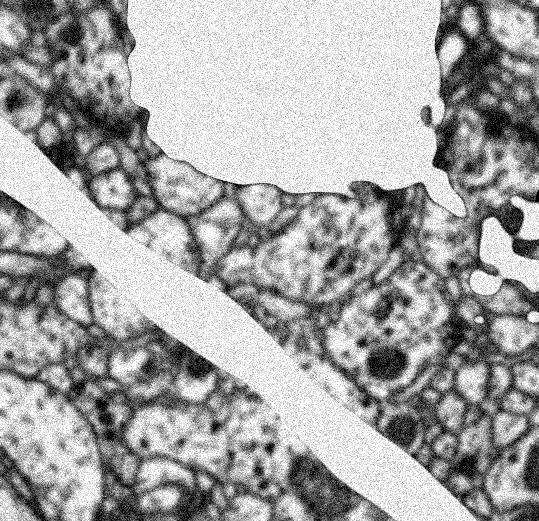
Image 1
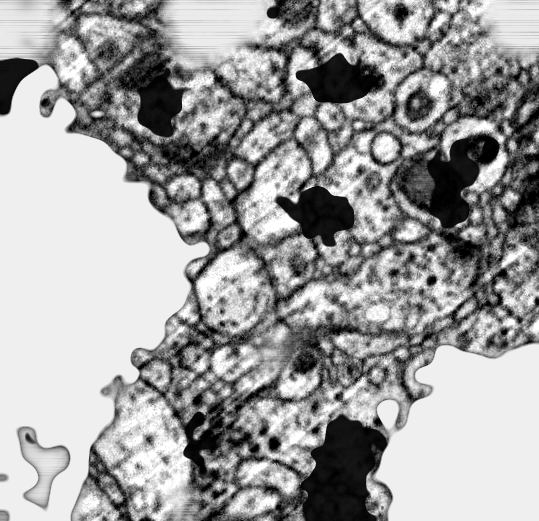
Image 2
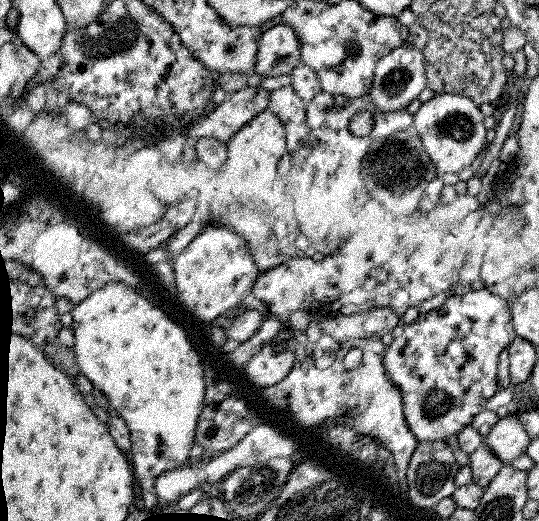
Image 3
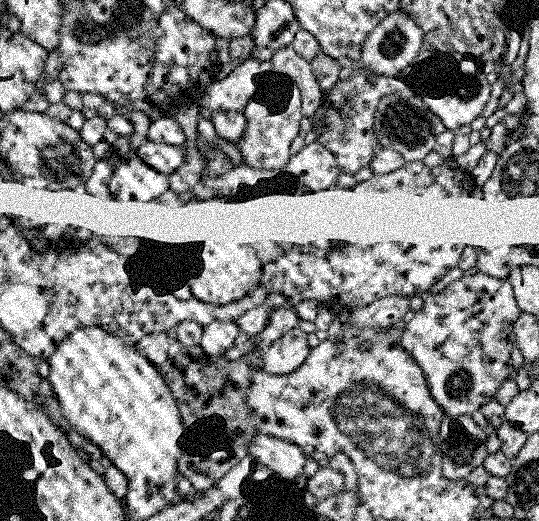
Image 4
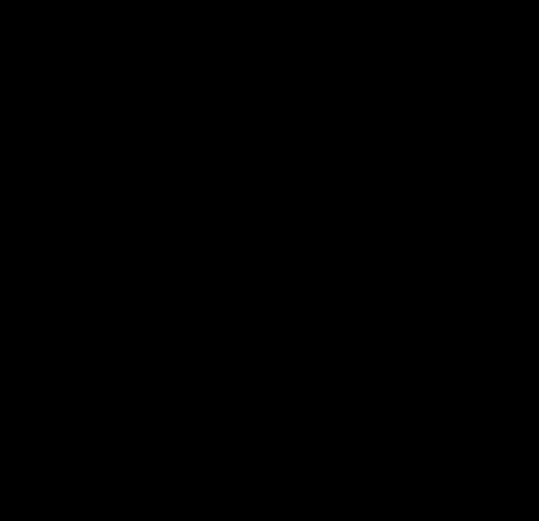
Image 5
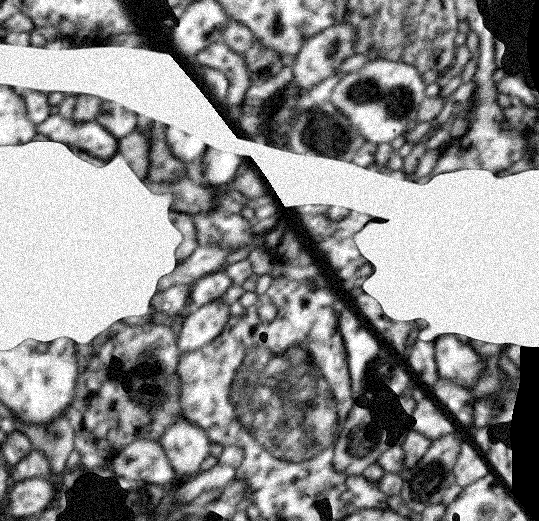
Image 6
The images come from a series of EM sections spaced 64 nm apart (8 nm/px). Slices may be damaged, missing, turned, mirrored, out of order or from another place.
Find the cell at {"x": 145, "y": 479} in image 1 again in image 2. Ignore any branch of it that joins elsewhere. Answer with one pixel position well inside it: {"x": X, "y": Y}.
{"x": 250, "y": 473}

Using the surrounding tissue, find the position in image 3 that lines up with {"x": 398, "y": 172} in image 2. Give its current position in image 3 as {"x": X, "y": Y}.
{"x": 372, "y": 150}

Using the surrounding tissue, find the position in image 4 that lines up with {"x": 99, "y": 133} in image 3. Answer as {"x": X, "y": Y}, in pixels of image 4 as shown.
{"x": 119, "y": 109}

